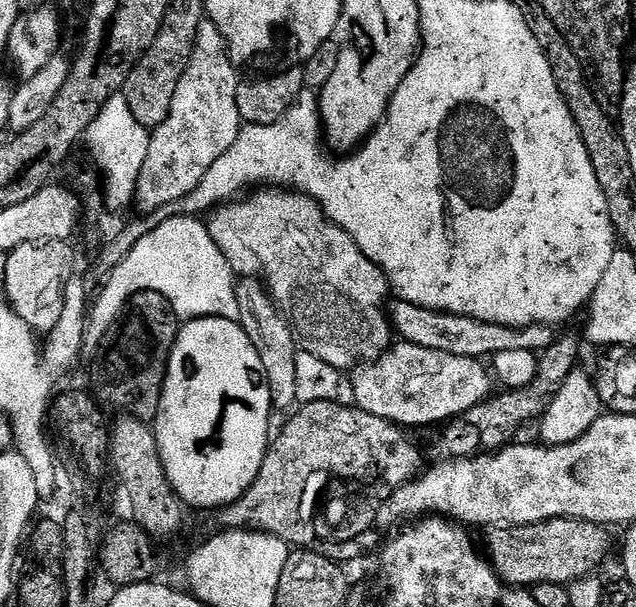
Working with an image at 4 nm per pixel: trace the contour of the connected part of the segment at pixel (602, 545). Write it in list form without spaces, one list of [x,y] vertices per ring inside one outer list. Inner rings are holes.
[[[550,518],[548,522],[534,522],[528,526],[505,526],[490,531],[487,538],[486,557],[495,568],[496,574],[509,586],[534,588],[543,582],[558,586],[578,582],[586,578],[607,558],[611,550],[608,527],[598,522],[582,522],[580,518]]]

